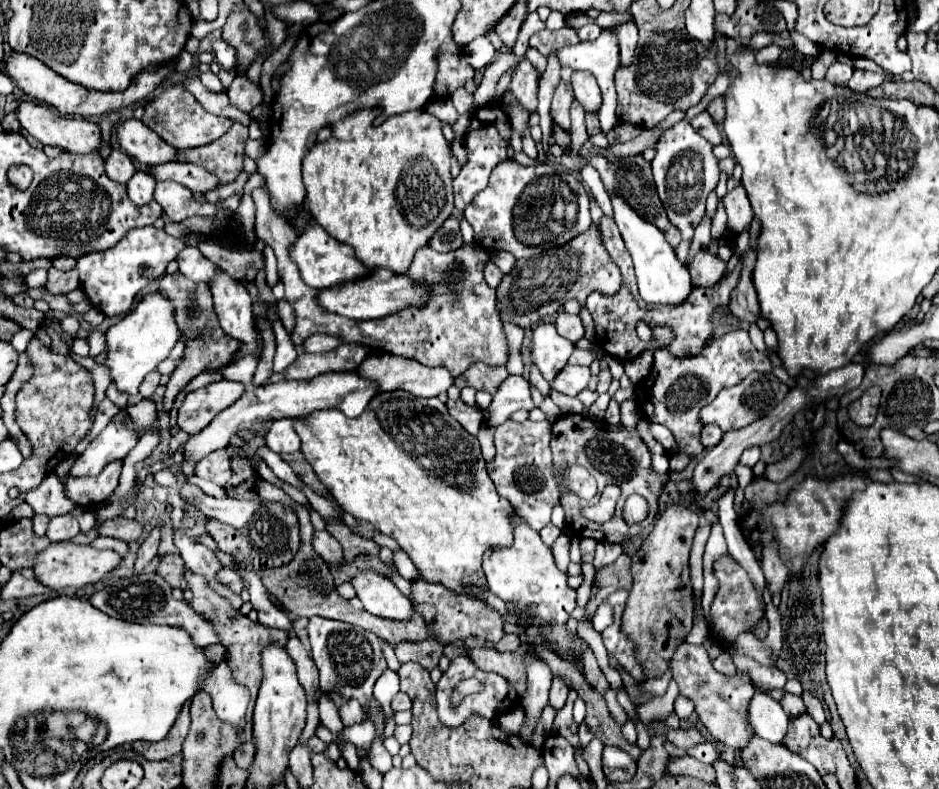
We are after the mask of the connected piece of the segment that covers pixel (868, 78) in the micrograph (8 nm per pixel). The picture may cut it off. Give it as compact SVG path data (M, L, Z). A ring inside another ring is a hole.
M855 70L851 80L847 82L847 86L853 92L865 92L865 90L869 90L873 86L883 84L885 80L889 80L889 78L885 78L883 74L875 74L875 72L869 72L869 70Z

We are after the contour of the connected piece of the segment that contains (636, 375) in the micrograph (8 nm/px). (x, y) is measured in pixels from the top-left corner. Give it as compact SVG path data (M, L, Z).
M643 352L639 358L631 360L631 362L625 362L625 374L635 382L639 384L651 370L651 364L653 364L653 354L649 352Z

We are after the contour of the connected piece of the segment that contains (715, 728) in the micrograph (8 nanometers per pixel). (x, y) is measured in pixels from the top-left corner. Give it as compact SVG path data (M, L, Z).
M669 668L673 680L679 686L679 694L689 698L695 704L695 714L711 732L711 736L733 750L741 750L749 738L753 736L753 728L747 724L747 704L753 696L753 682L745 672L737 672L735 676L727 678L715 668Z

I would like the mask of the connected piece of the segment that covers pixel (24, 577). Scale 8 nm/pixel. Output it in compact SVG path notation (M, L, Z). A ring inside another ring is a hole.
M25 568L25 570L15 570L11 574L11 580L1 586L1 600L27 598L27 596L35 596L35 594L45 594L45 592L49 592L49 590L35 580L33 570Z

